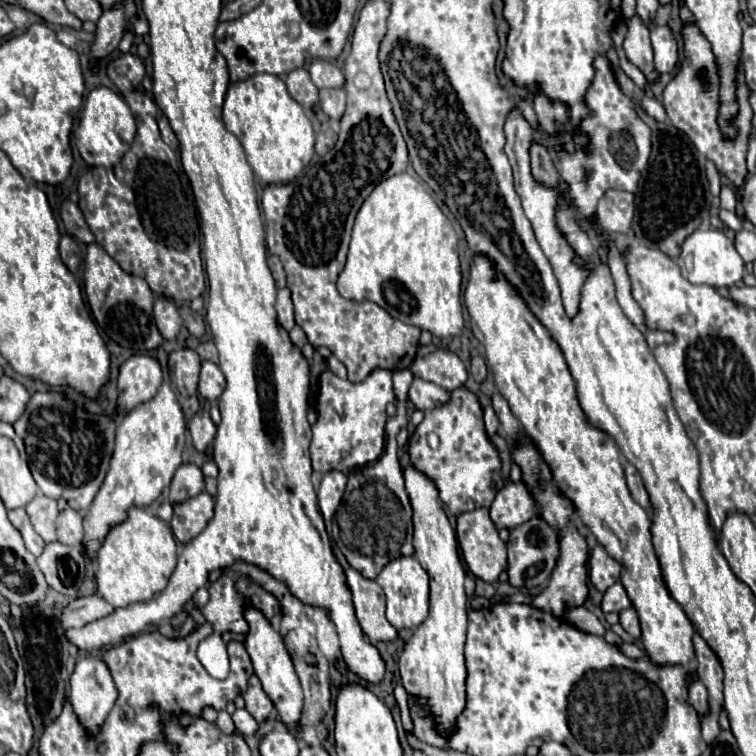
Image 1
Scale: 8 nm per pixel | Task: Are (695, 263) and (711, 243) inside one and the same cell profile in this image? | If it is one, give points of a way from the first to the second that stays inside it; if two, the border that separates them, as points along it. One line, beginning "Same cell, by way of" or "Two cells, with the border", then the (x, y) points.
Same cell, by way of (703, 254)

